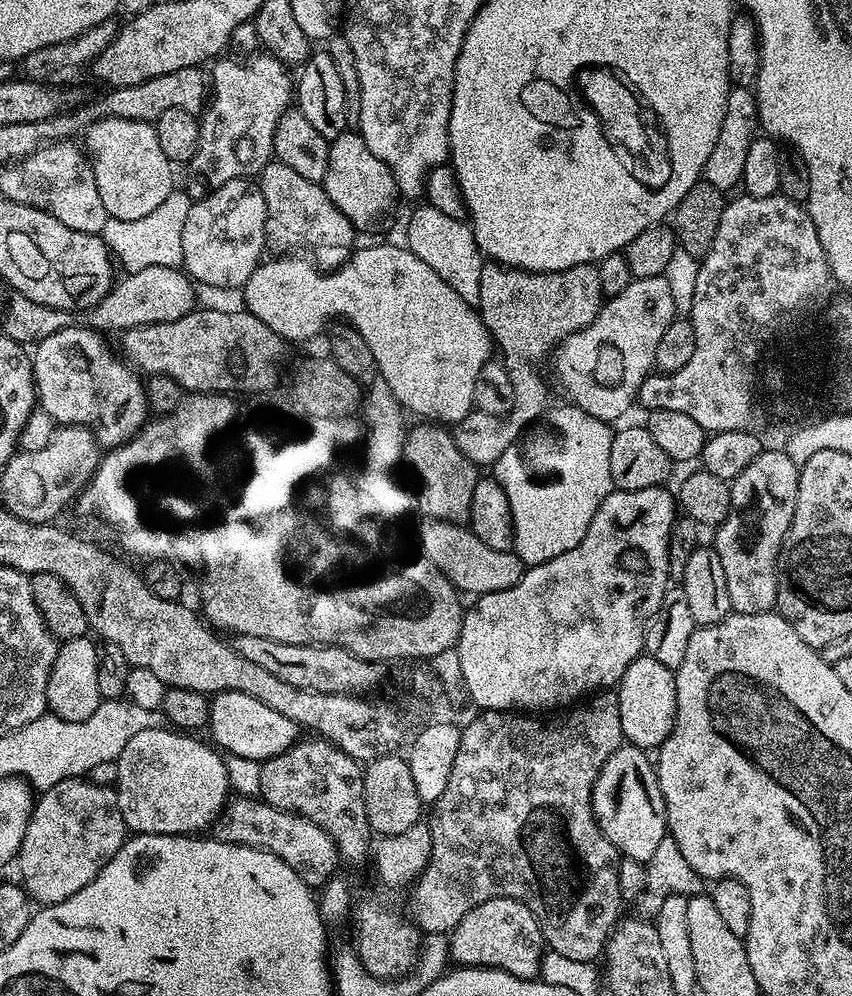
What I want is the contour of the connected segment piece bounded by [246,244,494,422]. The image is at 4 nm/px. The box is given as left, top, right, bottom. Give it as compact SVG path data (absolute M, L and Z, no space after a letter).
M372 244L369 248L360 248L353 254L352 260L345 262L344 272L319 272L310 261L299 260L296 257L299 255L281 256L284 256L281 260L265 259L254 274L250 274L248 284L252 288L252 301L246 304L246 308L254 314L254 318L264 319L266 326L287 341L308 340L323 330L324 323L326 328L329 321L344 318L355 306L356 292L352 283L356 276L364 272L362 331L376 359L376 371L387 380L401 409L409 413L417 412L420 418L432 422L444 422L448 408L468 410L473 407L472 395L478 370L482 370L494 352L492 335L482 322L479 311L460 299L456 291L448 288L446 282L442 282L442 278L438 278L438 274L434 274L434 270L430 270L430 266L426 266L426 262L422 262L422 258L418 258L407 246L400 245L399 248L396 244Z

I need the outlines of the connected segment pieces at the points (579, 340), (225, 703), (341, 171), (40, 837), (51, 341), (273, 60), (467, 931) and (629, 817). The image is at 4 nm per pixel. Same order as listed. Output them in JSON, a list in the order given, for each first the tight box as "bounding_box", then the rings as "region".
[{"bounding_box":[551,278,678,422],"region":[[[633,278],[620,294],[609,299],[601,307],[590,326],[564,337],[559,344],[555,345],[551,360],[553,359],[552,364],[556,367],[556,380],[560,383],[561,390],[568,395],[565,397],[577,408],[586,410],[586,414],[599,420],[616,422],[619,416],[627,414],[631,404],[637,403],[642,382],[654,368],[654,354],[658,350],[658,338],[666,334],[669,320],[675,320],[678,316],[676,307],[664,304],[662,300],[666,285],[668,285],[667,282],[662,278],[654,280]]]},{"bounding_box":[207,692,302,762],"region":[[[218,692],[211,697],[207,731],[212,732],[215,747],[228,756],[261,762],[282,754],[302,736],[302,729],[290,718],[258,702],[258,698],[250,698],[250,694],[237,692]]]},{"bounding_box":[322,130,398,229],"region":[[[346,130],[338,138],[330,141],[328,146],[328,165],[322,181],[322,187],[330,202],[346,214],[353,229],[376,228],[388,220],[392,207],[398,201],[394,174],[374,154],[370,154],[370,146],[361,138],[359,131]]]},{"bounding_box":[18,778,126,906],"region":[[[88,778],[63,780],[54,786],[43,789],[35,797],[30,822],[26,826],[26,838],[22,838],[22,846],[18,857],[20,864],[19,883],[37,905],[47,906],[66,902],[82,886],[86,886],[118,854],[126,839],[126,829],[122,810],[118,810],[118,798],[115,787],[107,784],[94,784]]]},{"bounding_box":[30,326,149,449],"region":[[[69,326],[36,341],[30,355],[38,407],[46,410],[57,425],[76,424],[79,428],[89,428],[96,443],[109,449],[127,444],[144,427],[149,410],[144,397],[144,380],[127,360],[117,355],[114,348],[112,353],[111,346],[104,339],[91,326]]]},{"bounding_box":[190,54,294,186],"region":[[[252,54],[247,58],[220,58],[210,68],[210,99],[200,121],[198,150],[190,162],[208,186],[255,177],[273,159],[272,143],[278,118],[294,100],[294,76],[277,56]]]},{"bounding_box":[448,896,545,980],"region":[[[501,896],[474,906],[474,910],[470,910],[466,918],[462,918],[462,922],[458,922],[458,926],[452,929],[448,942],[448,955],[453,965],[465,968],[497,968],[523,980],[539,977],[540,957],[545,951],[544,936],[540,933],[540,923],[536,921],[534,914],[530,914],[530,910],[526,910],[520,900]]]},{"bounding_box":[592,746,668,862],"region":[[[622,746],[617,752],[610,754],[610,758],[606,758],[606,766],[602,766],[602,770],[594,782],[592,809],[602,834],[606,834],[606,838],[610,838],[610,842],[621,857],[646,862],[650,858],[650,854],[654,854],[654,850],[658,850],[658,842],[662,842],[662,838],[668,835],[666,802],[662,790],[658,786],[653,761],[645,749]]]}]

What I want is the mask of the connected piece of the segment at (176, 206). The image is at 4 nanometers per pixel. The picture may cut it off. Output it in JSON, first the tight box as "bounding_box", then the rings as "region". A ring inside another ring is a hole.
{"bounding_box":[102,190,194,272],"region":[[[173,190],[158,206],[156,210],[150,210],[146,218],[137,220],[113,220],[109,218],[102,233],[102,239],[108,245],[113,257],[125,264],[128,272],[137,272],[146,266],[170,266],[171,268],[180,268],[184,263],[182,258],[182,226],[186,224],[186,214],[191,210],[194,203],[193,197],[188,197],[186,193],[180,190]]]}

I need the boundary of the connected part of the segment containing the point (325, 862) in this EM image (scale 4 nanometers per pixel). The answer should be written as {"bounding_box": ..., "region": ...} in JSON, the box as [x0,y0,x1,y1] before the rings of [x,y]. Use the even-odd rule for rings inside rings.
{"bounding_box":[214,795,341,890],"region":[[[237,795],[224,805],[214,825],[215,839],[228,844],[241,844],[251,848],[261,848],[286,862],[294,874],[302,878],[308,887],[319,890],[337,875],[336,867],[341,867],[340,851],[335,842],[314,822],[293,812],[265,804],[263,799]]]}

